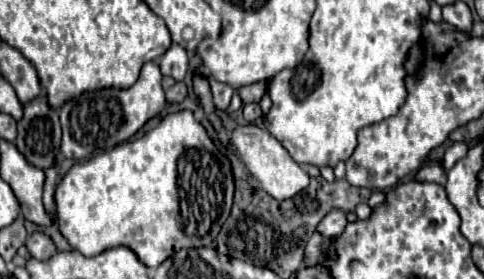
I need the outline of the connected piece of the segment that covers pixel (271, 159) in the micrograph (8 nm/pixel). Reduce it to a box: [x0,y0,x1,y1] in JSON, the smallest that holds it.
[231,126,309,200]

